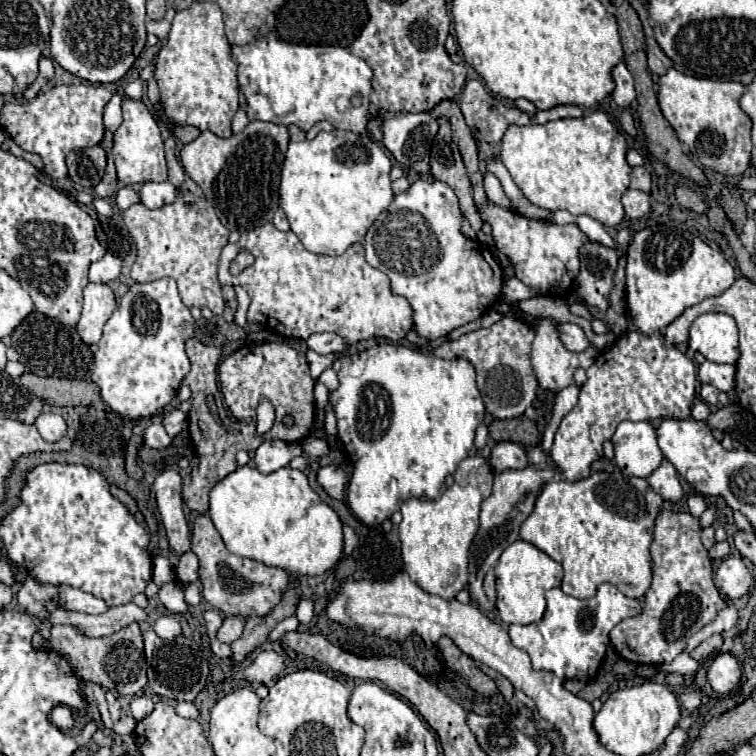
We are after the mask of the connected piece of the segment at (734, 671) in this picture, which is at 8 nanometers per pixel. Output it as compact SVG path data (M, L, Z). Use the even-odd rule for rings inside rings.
M731 653L719 655L709 667L709 685L723 695L734 692L741 682L741 667Z

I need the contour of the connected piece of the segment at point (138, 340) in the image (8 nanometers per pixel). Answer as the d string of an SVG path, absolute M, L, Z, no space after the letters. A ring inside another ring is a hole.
M165 277L151 283L137 283L131 285L121 303L117 305L115 313L103 327L103 337L93 353L95 369L91 373L93 383L101 391L101 399L121 417L127 419L141 419L141 417L153 417L157 415L177 393L181 381L191 371L189 357L185 353L185 341L191 339L195 333L195 319L191 317L191 311L183 305L177 283L173 279Z

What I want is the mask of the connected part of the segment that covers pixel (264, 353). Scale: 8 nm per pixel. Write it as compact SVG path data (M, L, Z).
M261 343L261 345L251 345L235 351L229 355L221 367L219 367L219 381L223 395L227 397L227 407L229 413L233 413L235 419L255 419L257 405L261 399L269 399L273 409L275 409L275 423L271 431L267 433L267 439L279 439L285 443L299 443L307 437L311 425L313 425L313 413L315 413L315 401L313 401L313 379L307 375L307 361L301 353L297 353L293 347L287 343Z

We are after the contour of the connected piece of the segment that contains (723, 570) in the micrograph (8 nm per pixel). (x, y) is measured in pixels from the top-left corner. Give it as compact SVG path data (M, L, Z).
M729 555L723 559L719 569L715 571L715 585L727 599L739 599L749 593L753 583L753 575L743 563L741 557Z

